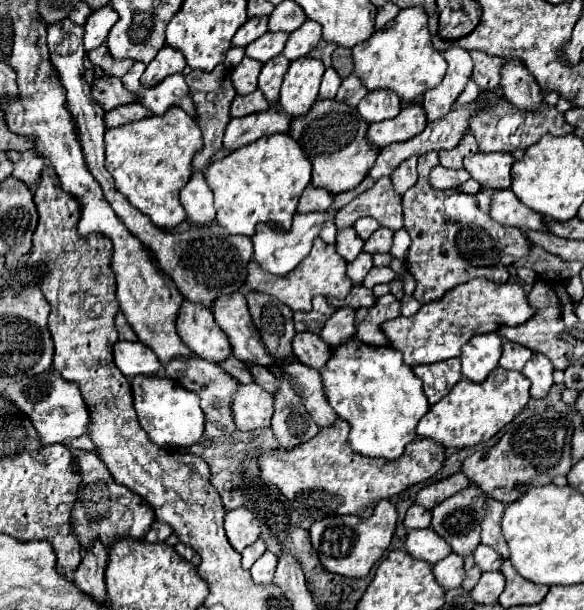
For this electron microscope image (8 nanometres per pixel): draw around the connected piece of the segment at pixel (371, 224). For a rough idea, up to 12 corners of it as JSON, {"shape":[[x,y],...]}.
{"shape":[[374,217],[354,223],[356,233],[366,241],[378,227]]}

